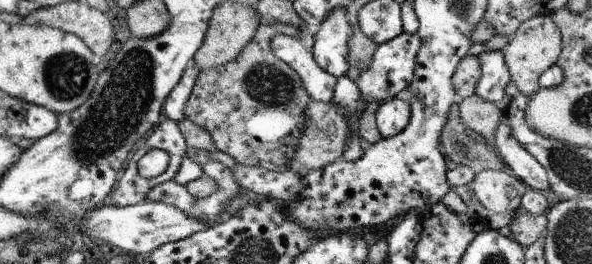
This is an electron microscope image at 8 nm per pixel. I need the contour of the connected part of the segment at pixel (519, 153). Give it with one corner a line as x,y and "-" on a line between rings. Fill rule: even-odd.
504,116
497,127
494,147
508,170
527,187
551,190
546,168
514,137
513,129
506,123

